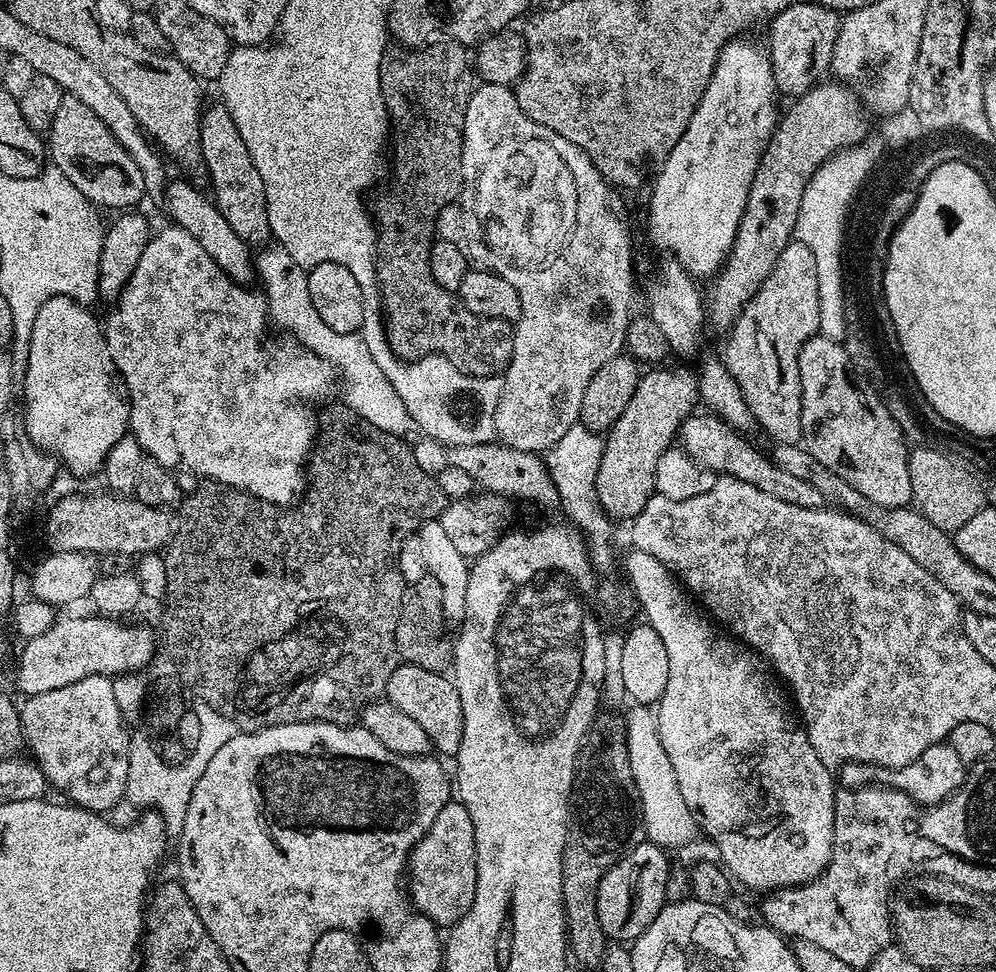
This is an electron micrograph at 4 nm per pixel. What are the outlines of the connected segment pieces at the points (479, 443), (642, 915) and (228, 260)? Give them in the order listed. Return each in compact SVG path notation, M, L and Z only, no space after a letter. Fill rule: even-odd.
M377 272L372 280L360 285L363 298L362 334L376 364L382 368L394 390L404 402L415 427L423 435L434 437L441 444L454 446L475 446L480 448L496 437L494 414L503 392L503 381L495 376L470 376L460 372L446 357L438 354L424 356L413 361L400 361L388 345L384 329L383 311L380 302L380 288Z
M633 844L617 864L606 870L598 886L598 922L602 922L602 930L609 941L634 942L664 908L670 867L668 856L669 853L657 844Z
M187 179L184 180L169 181L165 187L164 202L168 204L168 210L173 218L171 221L177 227L186 230L192 238L197 239L206 254L217 262L219 268L233 281L237 284L249 285L252 282L250 280L255 279L256 273L252 250L248 242L234 233L230 222L226 221L215 201L205 191L200 192L197 185Z

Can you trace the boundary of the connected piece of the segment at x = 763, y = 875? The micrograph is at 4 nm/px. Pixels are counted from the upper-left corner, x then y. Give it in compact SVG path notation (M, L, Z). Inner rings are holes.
M635 550L629 552L629 556L624 560L624 568L628 571L630 580L628 582L632 591L636 594L643 619L651 628L658 630L658 638L662 638L662 644L666 646L666 656L670 658L670 678L662 698L658 701L655 713L658 730L662 738L662 746L666 750L666 758L670 758L670 766L674 766L674 778L678 778L678 786L686 806L691 808L698 817L699 823L702 825L703 835L705 832L716 843L716 848L720 851L721 856L719 859L722 861L723 867L730 873L733 881L739 882L741 880L748 888L757 888L760 894L771 894L777 888L798 888L802 884L808 884L812 881L813 876L821 876L825 866L832 860L834 802L838 791L838 784L834 779L833 769L827 768L822 762L822 758L818 758L814 746L810 746L808 731L804 729L803 723L798 719L781 681L774 675L773 669L769 667L764 657L759 652L749 648L747 644L721 631L693 603L689 593L682 587L681 581L668 571L666 565L658 562L658 558L654 558L654 554Z

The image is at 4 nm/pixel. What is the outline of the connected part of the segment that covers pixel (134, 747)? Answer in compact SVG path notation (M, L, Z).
M194 698L190 710L201 723L201 737L198 738L196 747L187 753L184 762L178 765L166 763L157 750L155 742L153 744L149 736L140 730L141 728L135 729L128 740L125 801L140 807L140 810L153 810L159 813L165 828L172 834L178 834L185 824L190 797L198 780L210 766L211 759L240 732L232 719L218 714L212 707L206 706L206 702L201 699Z

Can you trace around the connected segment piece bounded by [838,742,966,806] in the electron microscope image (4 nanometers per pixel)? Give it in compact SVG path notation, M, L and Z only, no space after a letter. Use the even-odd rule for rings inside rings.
M947 742L930 746L914 762L901 768L883 768L877 764L841 764L838 769L840 788L862 788L875 782L896 788L921 806L943 804L944 799L960 790L966 779L966 765Z

